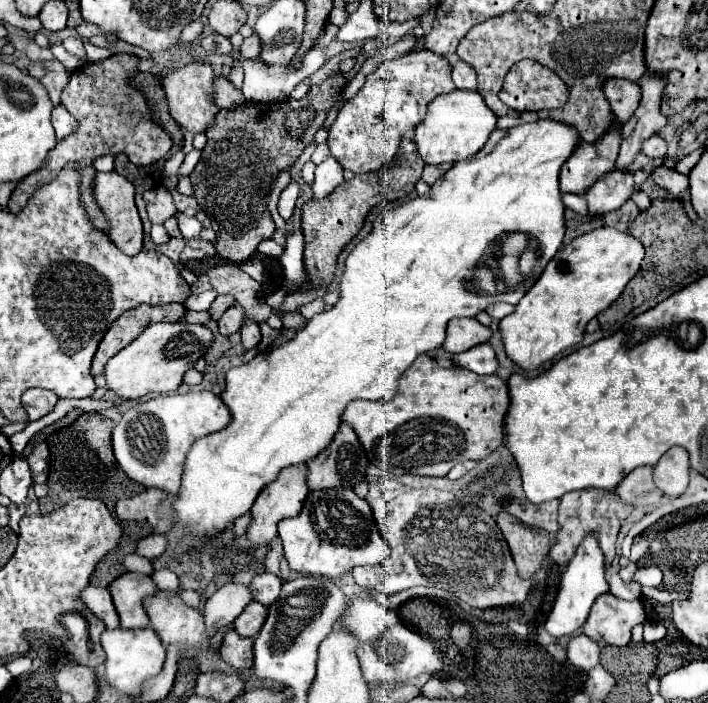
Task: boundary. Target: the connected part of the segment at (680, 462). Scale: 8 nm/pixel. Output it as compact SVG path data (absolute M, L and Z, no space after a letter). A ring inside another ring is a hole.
M672 446L654 466L654 484L666 496L680 496L688 486L690 456L682 446Z

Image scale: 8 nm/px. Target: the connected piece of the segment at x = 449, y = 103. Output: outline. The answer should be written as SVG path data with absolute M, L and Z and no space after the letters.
M454 90L434 98L428 106L426 118L414 130L414 144L424 160L424 164L442 164L442 162L460 162L476 154L488 140L490 132L496 128L494 112L484 104L478 92Z

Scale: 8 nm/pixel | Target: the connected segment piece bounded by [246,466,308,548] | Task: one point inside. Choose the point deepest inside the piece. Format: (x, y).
(284, 499)

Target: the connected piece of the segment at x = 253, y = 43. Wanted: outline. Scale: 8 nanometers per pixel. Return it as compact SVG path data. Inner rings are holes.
M258 36L246 38L246 40L242 42L242 46L240 46L240 54L242 54L244 58L258 58L258 54L260 54L260 42L258 42Z

